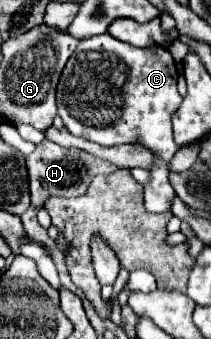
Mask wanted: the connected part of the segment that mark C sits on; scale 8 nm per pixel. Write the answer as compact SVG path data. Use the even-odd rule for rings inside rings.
M101 34L97 38L89 38L77 44L77 50L65 64L65 70L59 78L57 86L57 108L59 116L65 122L65 128L81 138L97 142L101 146L115 146L115 144L131 144L137 142L143 148L155 154L155 164L151 166L149 182L143 186L143 200L149 212L169 212L169 202L173 200L175 192L169 184L169 160L177 152L173 142L171 130L171 116L173 110L181 104L181 96L177 92L177 66L169 54L169 50L161 46L137 48L125 44L109 34Z

